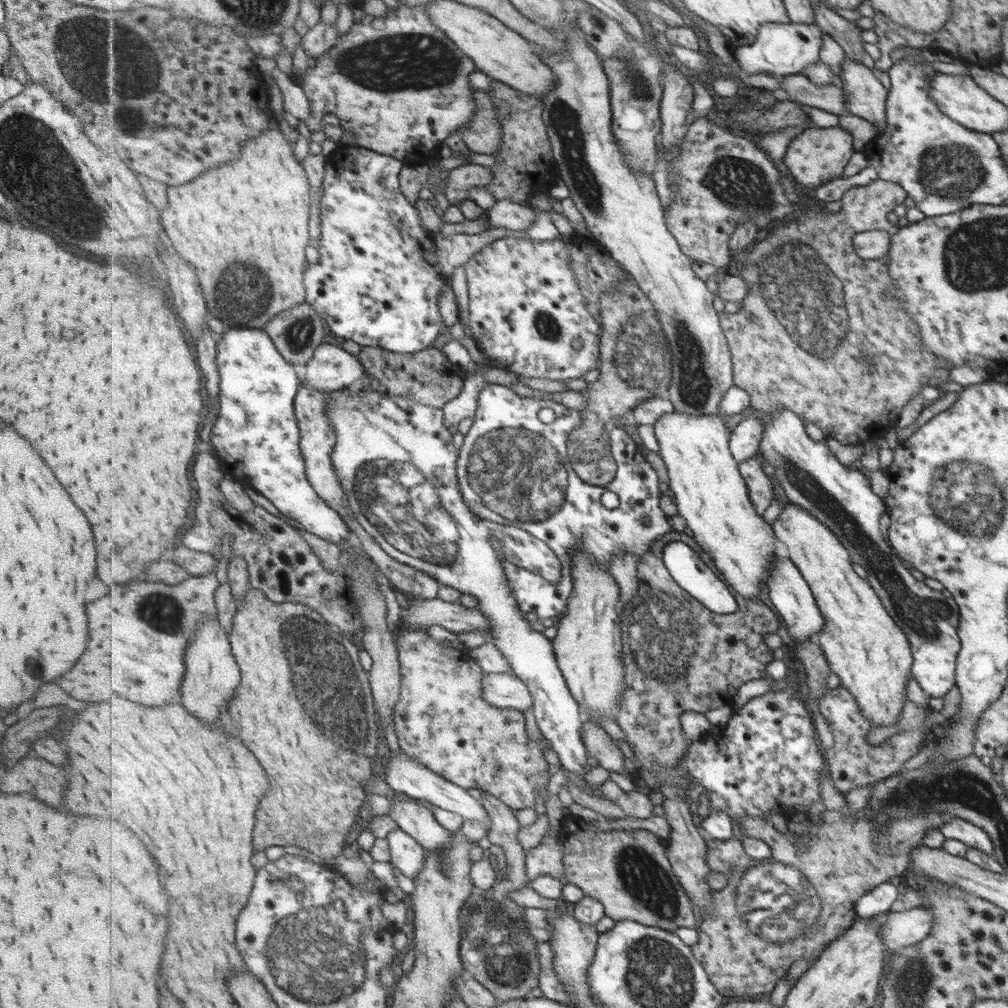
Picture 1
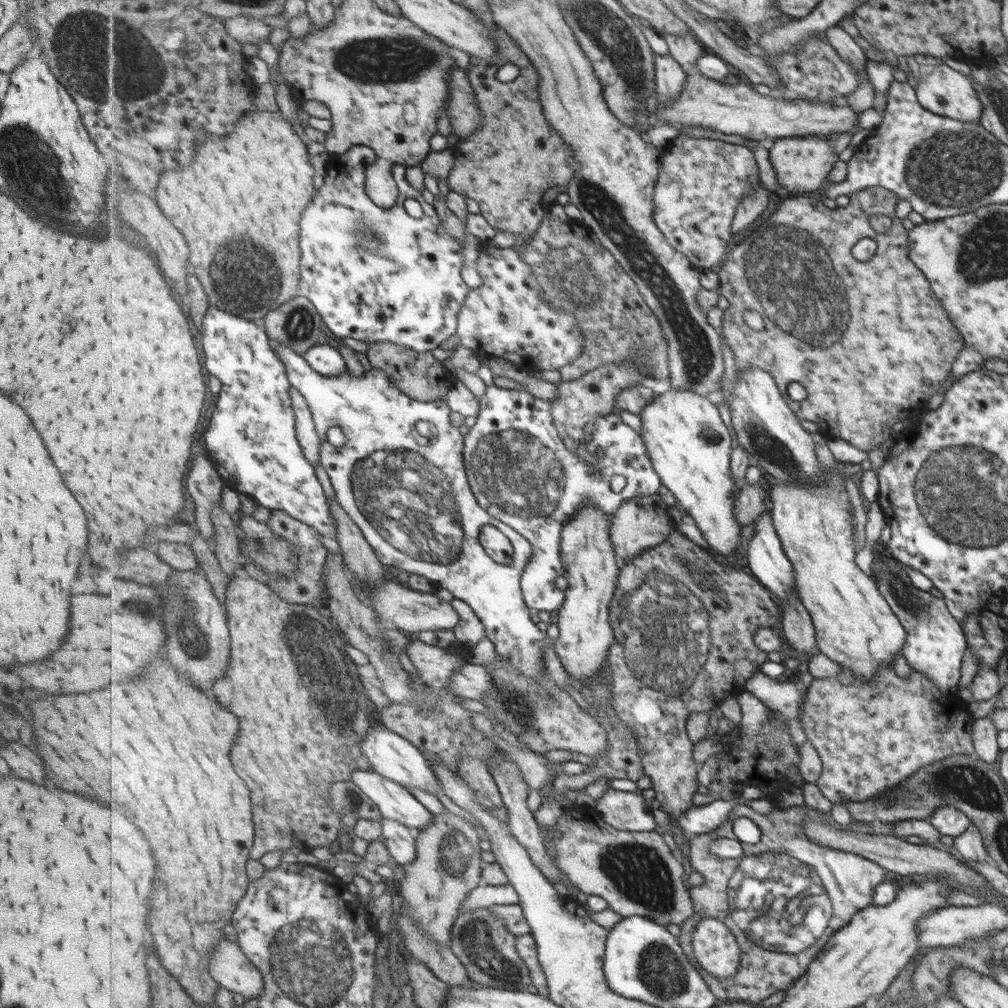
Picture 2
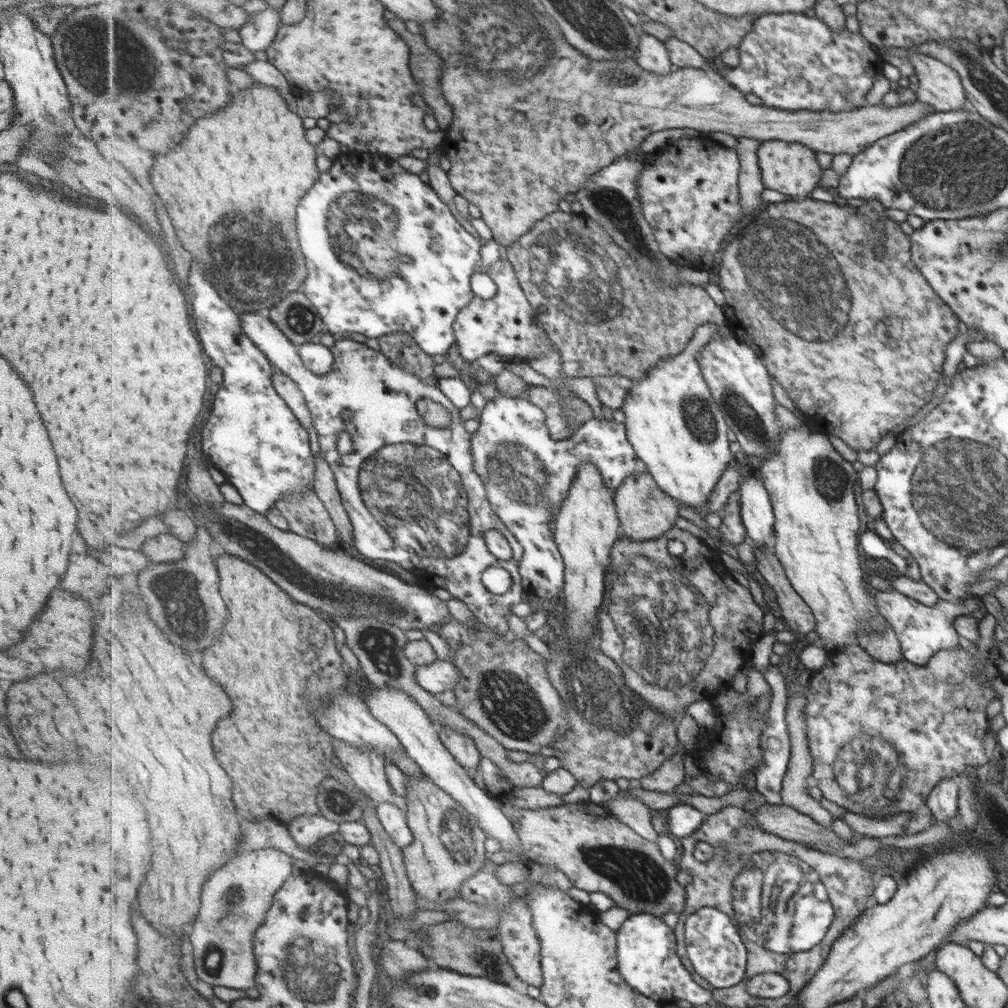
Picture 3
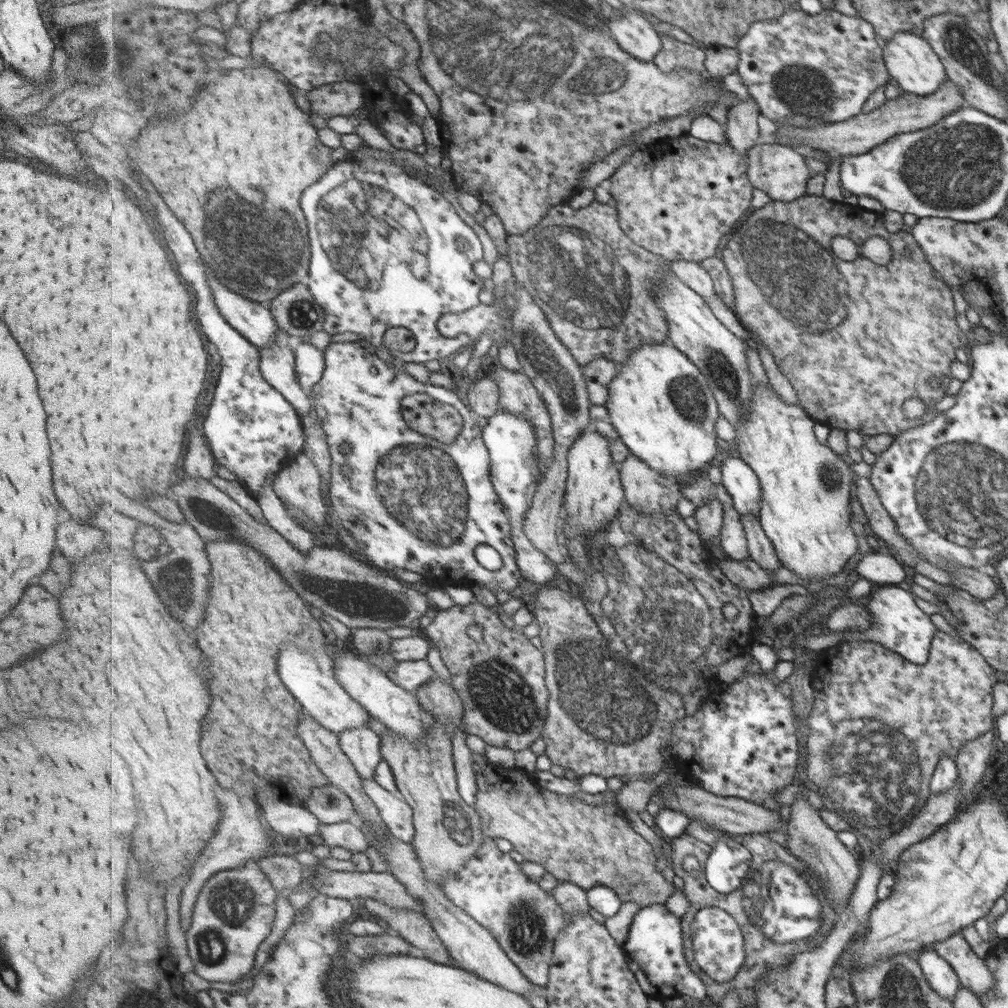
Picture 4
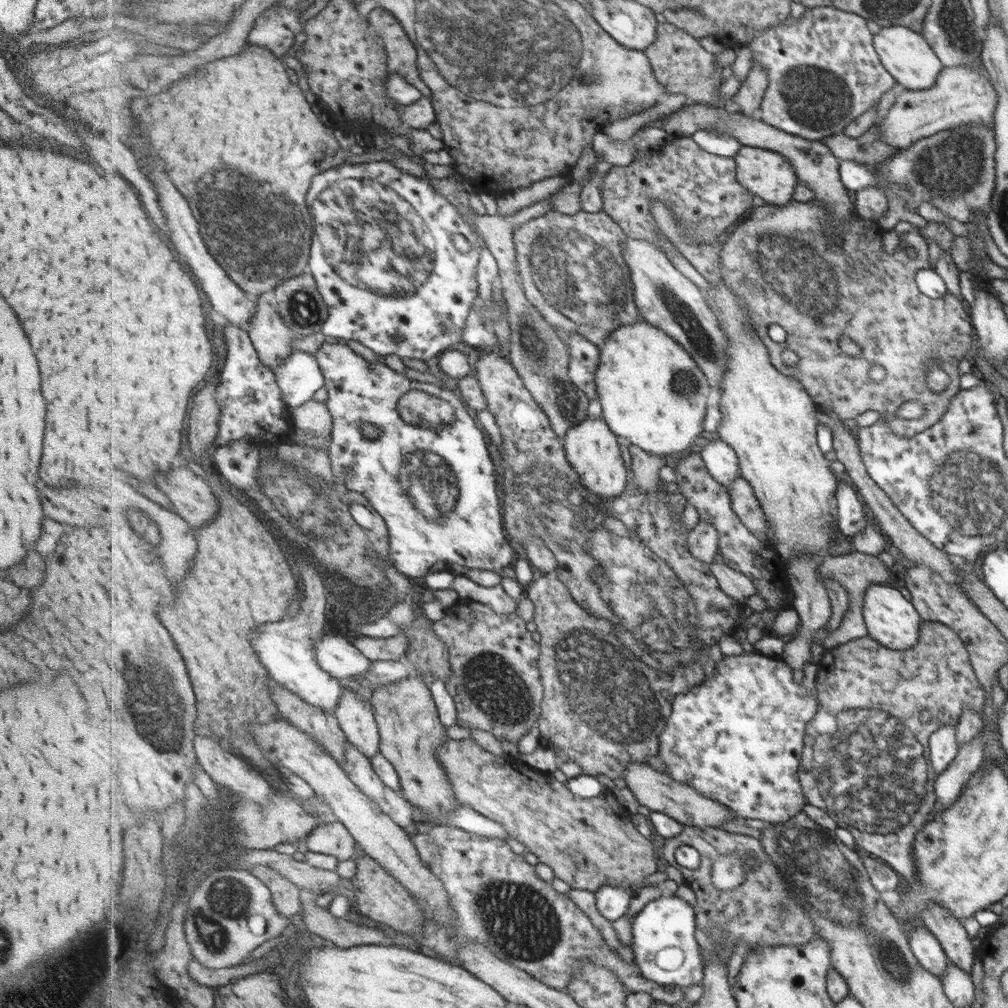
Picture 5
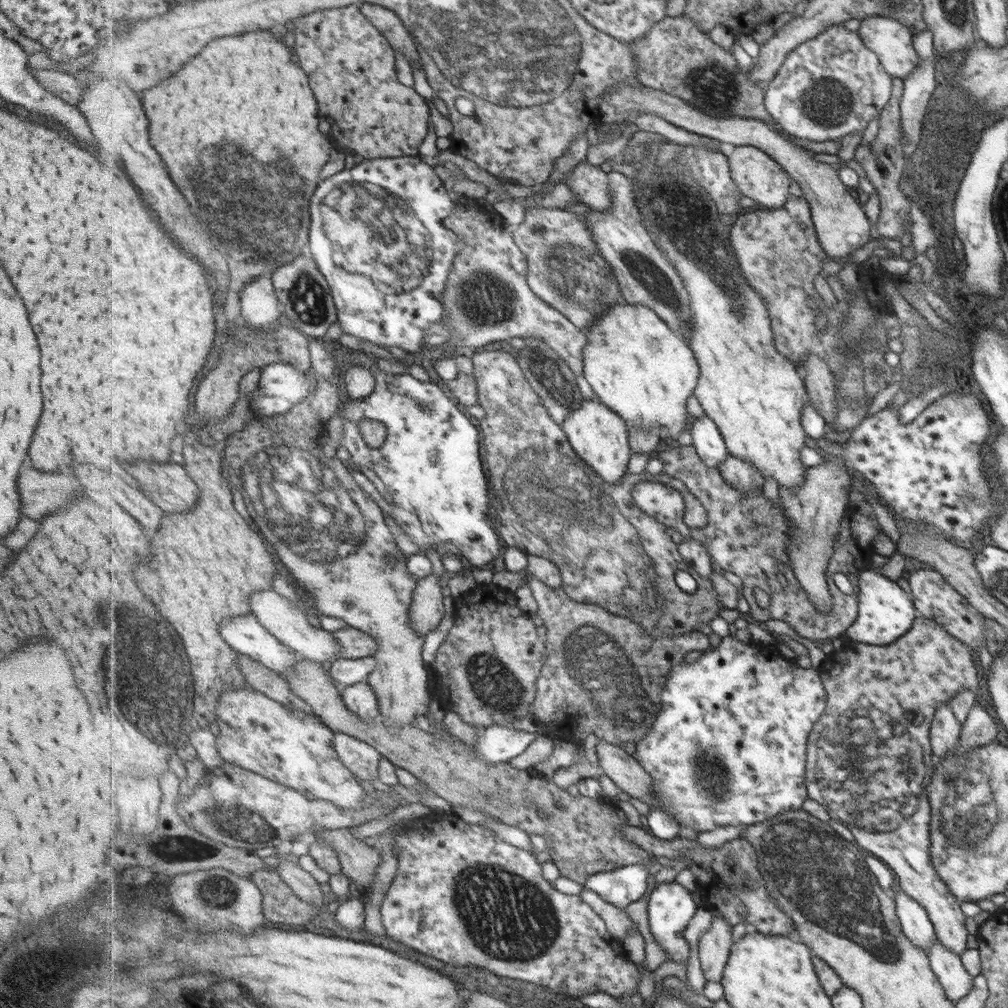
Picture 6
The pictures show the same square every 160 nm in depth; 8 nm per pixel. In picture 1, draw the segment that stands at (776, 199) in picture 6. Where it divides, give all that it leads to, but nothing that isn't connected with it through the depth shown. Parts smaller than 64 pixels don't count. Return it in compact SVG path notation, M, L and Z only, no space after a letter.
M812 125L808 128L790 140L782 157L782 163L798 188L817 188L819 184L841 177L843 167L855 152L851 145L852 136L841 127L820 128Z

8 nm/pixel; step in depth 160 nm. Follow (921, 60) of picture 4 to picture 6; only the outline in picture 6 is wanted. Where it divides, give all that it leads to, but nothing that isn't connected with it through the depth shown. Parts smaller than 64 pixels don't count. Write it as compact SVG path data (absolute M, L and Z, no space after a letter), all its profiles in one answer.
M872 15L861 19L857 30L861 41L874 51L887 74L902 80L918 65L919 59L912 47L913 33L898 21L881 15Z

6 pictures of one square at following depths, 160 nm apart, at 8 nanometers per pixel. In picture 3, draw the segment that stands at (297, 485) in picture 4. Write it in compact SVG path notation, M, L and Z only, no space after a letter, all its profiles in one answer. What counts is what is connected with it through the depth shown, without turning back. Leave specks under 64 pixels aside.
M316 491L293 493L277 507L295 534L315 539L327 548L336 547L338 528Z

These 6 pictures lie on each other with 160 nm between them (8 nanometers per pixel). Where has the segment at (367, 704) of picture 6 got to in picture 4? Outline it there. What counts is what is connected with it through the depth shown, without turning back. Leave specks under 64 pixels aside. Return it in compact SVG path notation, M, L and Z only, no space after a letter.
M361 726L341 733L340 743L363 780L375 779L375 770L384 760L381 752L382 736L367 726Z

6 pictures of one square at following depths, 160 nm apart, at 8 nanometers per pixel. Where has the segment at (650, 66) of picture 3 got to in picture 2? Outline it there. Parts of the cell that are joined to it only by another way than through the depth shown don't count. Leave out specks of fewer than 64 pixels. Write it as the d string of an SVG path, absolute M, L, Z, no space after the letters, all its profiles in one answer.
M656 54L656 87L659 105L668 107L682 95L689 72L673 55Z

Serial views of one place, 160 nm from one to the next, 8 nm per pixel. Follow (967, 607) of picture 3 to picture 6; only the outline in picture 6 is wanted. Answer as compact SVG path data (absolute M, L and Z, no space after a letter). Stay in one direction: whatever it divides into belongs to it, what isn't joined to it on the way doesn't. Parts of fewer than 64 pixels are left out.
M873 569L860 571L858 578L858 611L854 621L846 628L844 639L847 642L888 645L909 632L914 622L915 610L907 594L891 579L885 578Z

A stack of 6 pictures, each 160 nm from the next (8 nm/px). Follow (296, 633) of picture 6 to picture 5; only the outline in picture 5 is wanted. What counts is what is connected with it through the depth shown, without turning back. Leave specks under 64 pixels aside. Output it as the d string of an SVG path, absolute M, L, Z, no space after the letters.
M328 631L314 644L314 651L319 667L335 679L359 680L374 665L354 643Z

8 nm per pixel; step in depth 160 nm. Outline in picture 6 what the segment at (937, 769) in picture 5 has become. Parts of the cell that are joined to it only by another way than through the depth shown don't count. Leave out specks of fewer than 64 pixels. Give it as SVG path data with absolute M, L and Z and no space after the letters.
M943 704L934 714L929 730L930 750L933 755L945 758L958 744L962 724L955 720L948 705Z

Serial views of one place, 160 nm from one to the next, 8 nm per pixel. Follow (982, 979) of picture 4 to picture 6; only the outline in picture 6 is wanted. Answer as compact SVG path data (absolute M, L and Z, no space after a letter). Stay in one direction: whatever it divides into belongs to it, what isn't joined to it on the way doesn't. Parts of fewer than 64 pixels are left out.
M925 617L914 618L909 632L902 634L897 641L888 645L863 644L862 642L847 642L841 651L833 651L826 656L822 664L817 668L821 684L826 694L826 704L820 718L813 724L813 730L807 738L807 758L806 758L806 786L807 795L811 800L825 804L831 809L831 817L841 824L848 826L854 842L865 850L868 854L884 862L899 882L899 888L915 899L924 909L935 932L936 940L941 946L947 947L956 955L965 950L965 938L967 930L963 926L963 914L957 906L955 895L950 893L949 887L938 877L934 869L933 861L930 858L930 842L928 841L928 828L930 825L930 805L927 796L924 794L924 786L930 773L934 772L933 766L928 764L930 755L929 730L934 720L934 714L943 704L948 704L959 690L969 690L976 694L978 682L975 668L969 655L970 648L965 646L960 640L952 637L942 626Z

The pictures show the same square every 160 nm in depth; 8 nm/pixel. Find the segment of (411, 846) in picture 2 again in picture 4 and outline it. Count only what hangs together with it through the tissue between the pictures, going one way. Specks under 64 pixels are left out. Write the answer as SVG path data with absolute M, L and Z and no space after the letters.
M365 779L364 788L380 810L380 815L389 830L397 838L411 843L416 835L414 807L406 802L402 794L395 796L376 779Z

